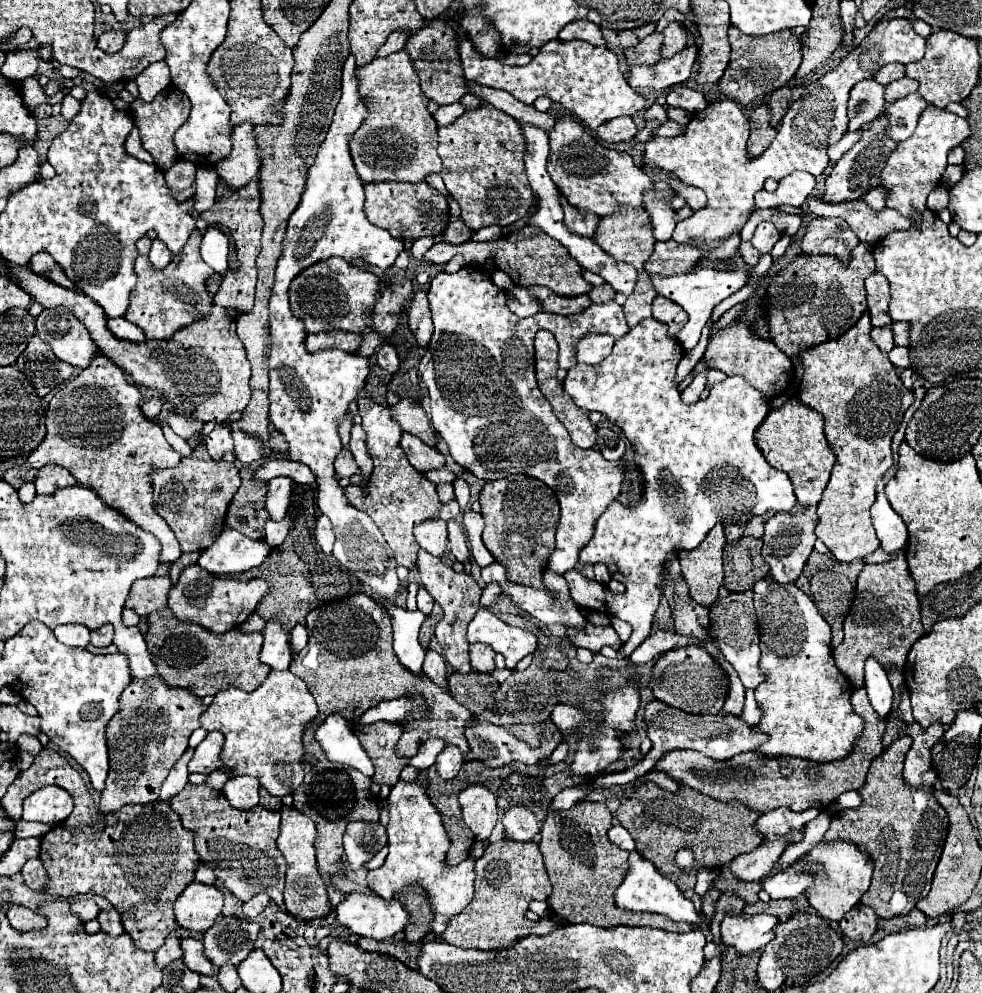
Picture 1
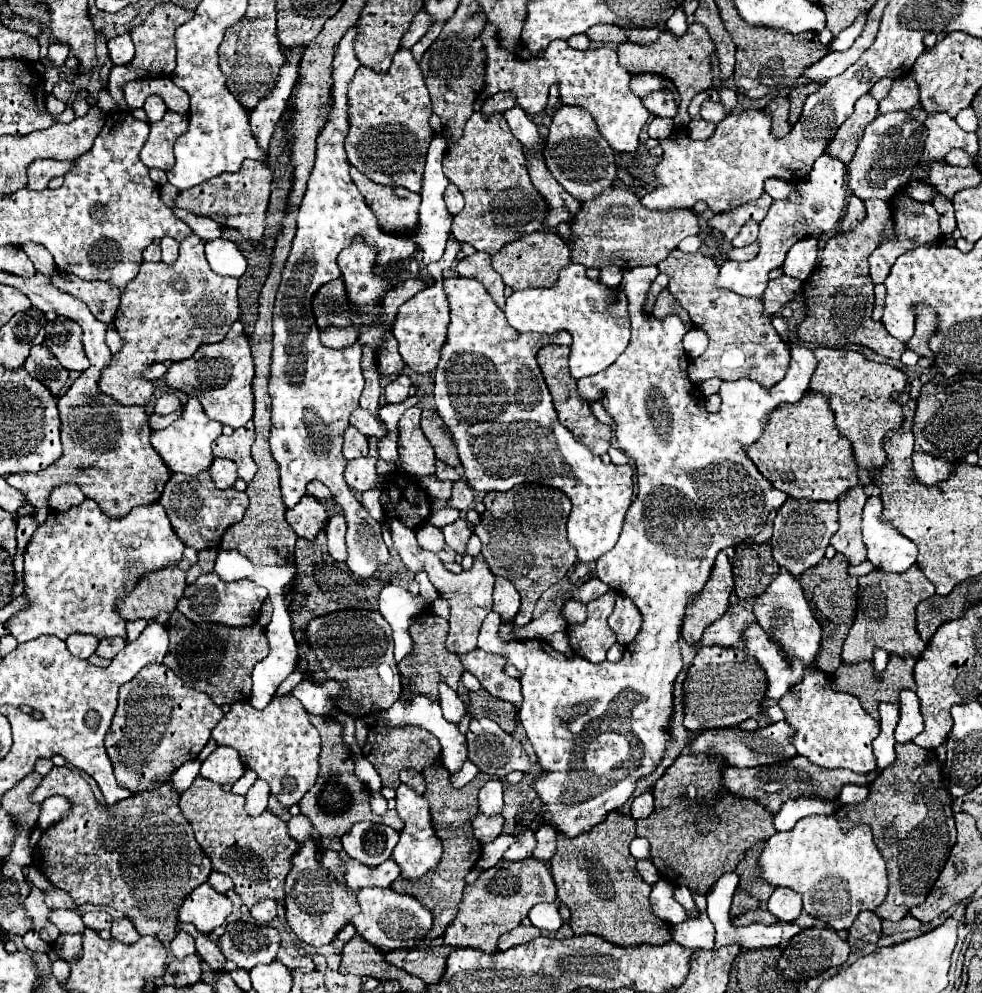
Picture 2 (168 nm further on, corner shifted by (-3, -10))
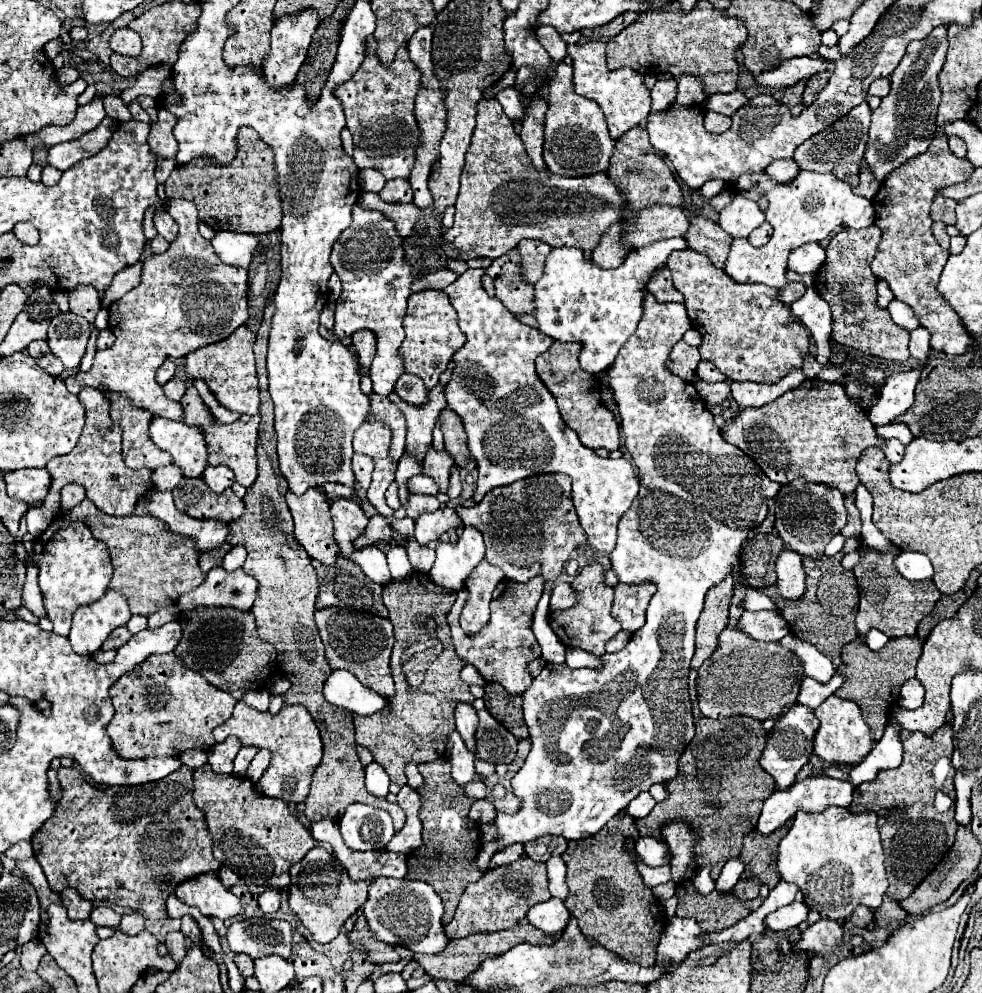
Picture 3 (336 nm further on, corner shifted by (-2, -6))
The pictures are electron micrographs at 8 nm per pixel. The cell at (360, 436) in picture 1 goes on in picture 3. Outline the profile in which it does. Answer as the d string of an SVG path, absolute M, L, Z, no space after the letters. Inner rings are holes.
M440 290L416 292L408 298L403 325L406 336L400 346L400 358L406 364L406 372L420 376L428 388L434 388L440 380L440 374L452 360L454 352L464 346L464 332L460 332L456 310L452 308L448 296Z

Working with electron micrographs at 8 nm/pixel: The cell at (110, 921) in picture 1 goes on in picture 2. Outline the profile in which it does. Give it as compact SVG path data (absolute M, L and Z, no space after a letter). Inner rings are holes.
M117 918L113 920L113 926L111 926L111 936L123 944L133 944L137 942L141 936L137 934L135 926L127 920L127 918Z

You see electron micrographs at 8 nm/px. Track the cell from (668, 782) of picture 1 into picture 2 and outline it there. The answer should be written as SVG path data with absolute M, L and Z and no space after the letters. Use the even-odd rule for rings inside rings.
M647 791L645 794L637 796L637 798L631 802L631 816L633 816L633 818L645 818L645 816L649 816L653 810L653 791Z

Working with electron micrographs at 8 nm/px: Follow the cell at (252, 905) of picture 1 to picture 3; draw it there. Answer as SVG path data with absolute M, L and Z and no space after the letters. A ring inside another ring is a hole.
M268 888L266 892L260 894L258 904L260 904L260 910L262 910L264 914L268 914L268 912L276 912L276 910L280 908L280 892L274 890L274 888Z

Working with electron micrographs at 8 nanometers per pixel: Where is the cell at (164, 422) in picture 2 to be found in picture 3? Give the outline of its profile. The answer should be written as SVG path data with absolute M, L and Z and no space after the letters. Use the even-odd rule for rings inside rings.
M170 200L168 204L170 216L178 224L178 236L170 244L170 248L164 254L150 256L144 260L142 270L142 282L128 294L124 294L120 300L116 300L108 312L110 312L110 328L116 336L116 344L110 350L96 352L94 364L88 372L74 370L66 376L66 386L72 394L78 394L80 388L92 386L92 388L110 388L110 392L128 394L138 408L150 410L154 416L164 416L170 420L182 422L184 410L180 402L172 402L164 396L162 386L156 382L156 370L162 366L166 358L182 358L192 350L198 350L208 344L216 344L218 340L228 338L236 328L244 326L248 322L248 270L236 268L224 264L210 240L202 238L198 232L198 212L192 202L188 200Z

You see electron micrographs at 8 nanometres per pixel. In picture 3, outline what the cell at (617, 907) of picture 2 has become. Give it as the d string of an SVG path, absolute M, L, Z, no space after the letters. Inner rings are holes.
M628 814L624 818L614 816L588 840L578 840L576 844L568 842L568 850L562 858L568 866L566 878L570 894L564 904L578 920L578 928L588 942L604 946L622 960L652 966L660 934L666 926L666 916L658 906L658 898L644 886L630 852L626 852L626 838L638 838L634 820Z

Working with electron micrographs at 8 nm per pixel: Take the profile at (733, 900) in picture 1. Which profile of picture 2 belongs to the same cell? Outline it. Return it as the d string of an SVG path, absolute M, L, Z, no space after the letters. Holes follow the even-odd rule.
M737 892L737 894L733 896L733 904L731 904L731 916L735 918L735 916L745 914L745 912L755 910L755 908L759 908L759 902L757 902L755 898L751 898L751 896L749 896L749 894L745 894L745 892Z

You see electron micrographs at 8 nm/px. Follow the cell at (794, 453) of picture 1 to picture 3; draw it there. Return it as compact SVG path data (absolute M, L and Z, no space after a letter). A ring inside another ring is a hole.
M804 380L798 388L782 394L778 400L770 404L764 404L760 408L742 408L738 412L726 408L722 412L722 418L724 418L722 438L740 448L742 452L746 452L746 456L750 456L766 472L770 480L788 484L796 478L806 478L810 482L820 482L838 488L844 496L854 494L856 486L860 484L856 476L856 462L860 454L868 446L878 444L874 426L866 418L864 410L858 404L854 404L844 392L844 386L836 382L824 382L822 388L818 380Z

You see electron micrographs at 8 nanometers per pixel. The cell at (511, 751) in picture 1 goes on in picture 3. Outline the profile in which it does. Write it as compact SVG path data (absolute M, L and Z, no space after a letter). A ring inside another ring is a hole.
M478 710L478 714L480 724L476 730L476 756L492 764L510 764L516 756L518 740L496 718L492 718L488 710Z

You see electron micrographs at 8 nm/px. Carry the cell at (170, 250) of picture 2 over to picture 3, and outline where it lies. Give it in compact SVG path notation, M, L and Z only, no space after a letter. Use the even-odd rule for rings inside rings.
M156 212L154 214L154 226L160 236L164 236L168 242L172 242L178 234L178 224L172 220L168 212Z

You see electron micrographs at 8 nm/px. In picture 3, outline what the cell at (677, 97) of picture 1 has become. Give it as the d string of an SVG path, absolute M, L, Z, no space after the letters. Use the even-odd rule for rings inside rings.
M734 90L730 94L712 94L704 100L704 108L718 112L722 116L734 116L734 112L738 108L742 108L748 102L748 98L744 96L744 92Z

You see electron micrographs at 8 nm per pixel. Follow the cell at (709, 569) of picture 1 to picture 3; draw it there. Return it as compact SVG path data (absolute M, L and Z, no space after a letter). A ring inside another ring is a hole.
M726 578L706 594L706 604L696 624L696 654L692 658L692 670L698 670L702 662L716 650L718 634L728 626L728 606L734 592L734 580Z

